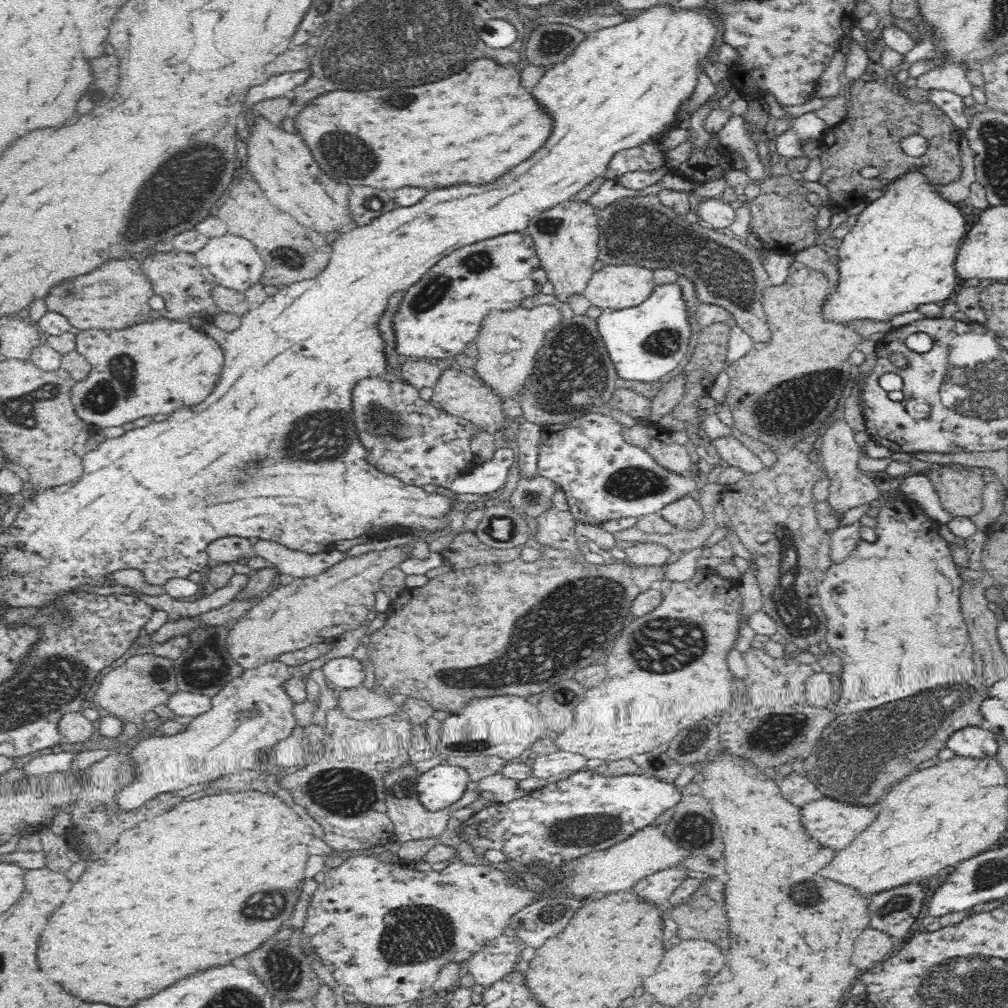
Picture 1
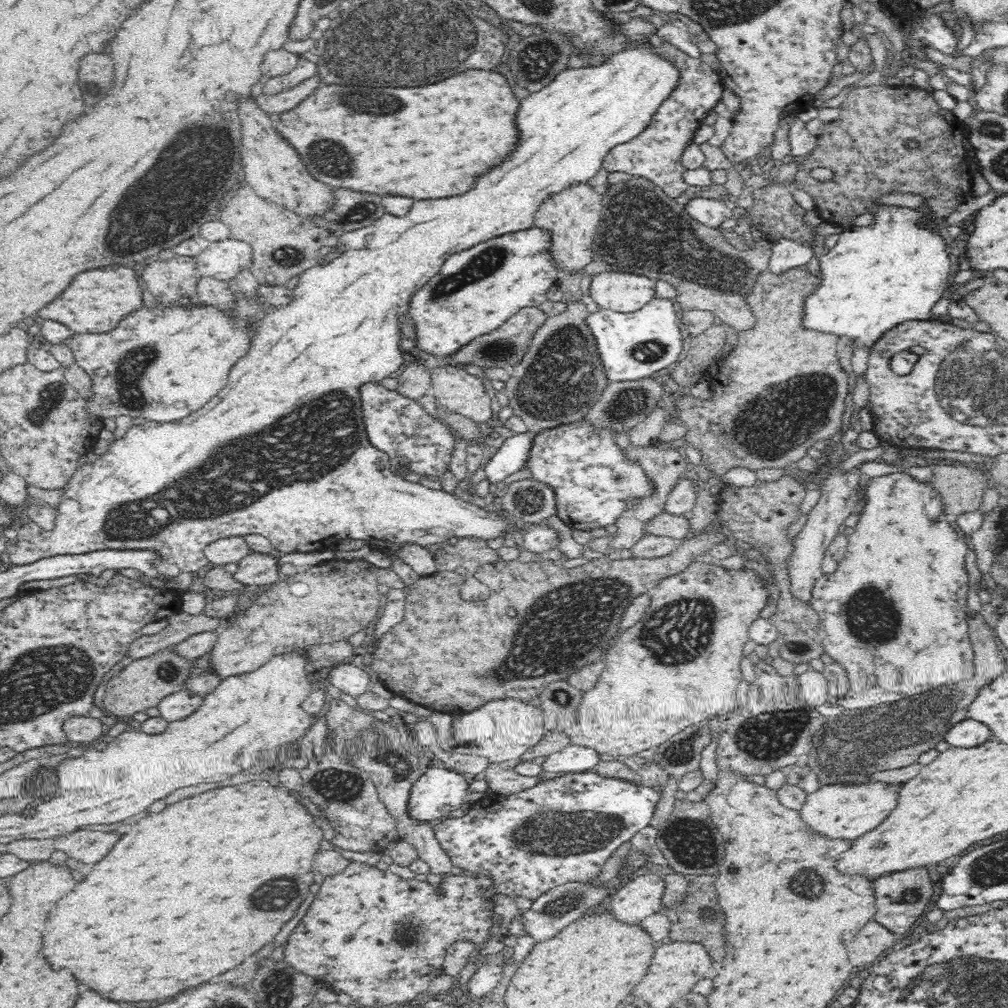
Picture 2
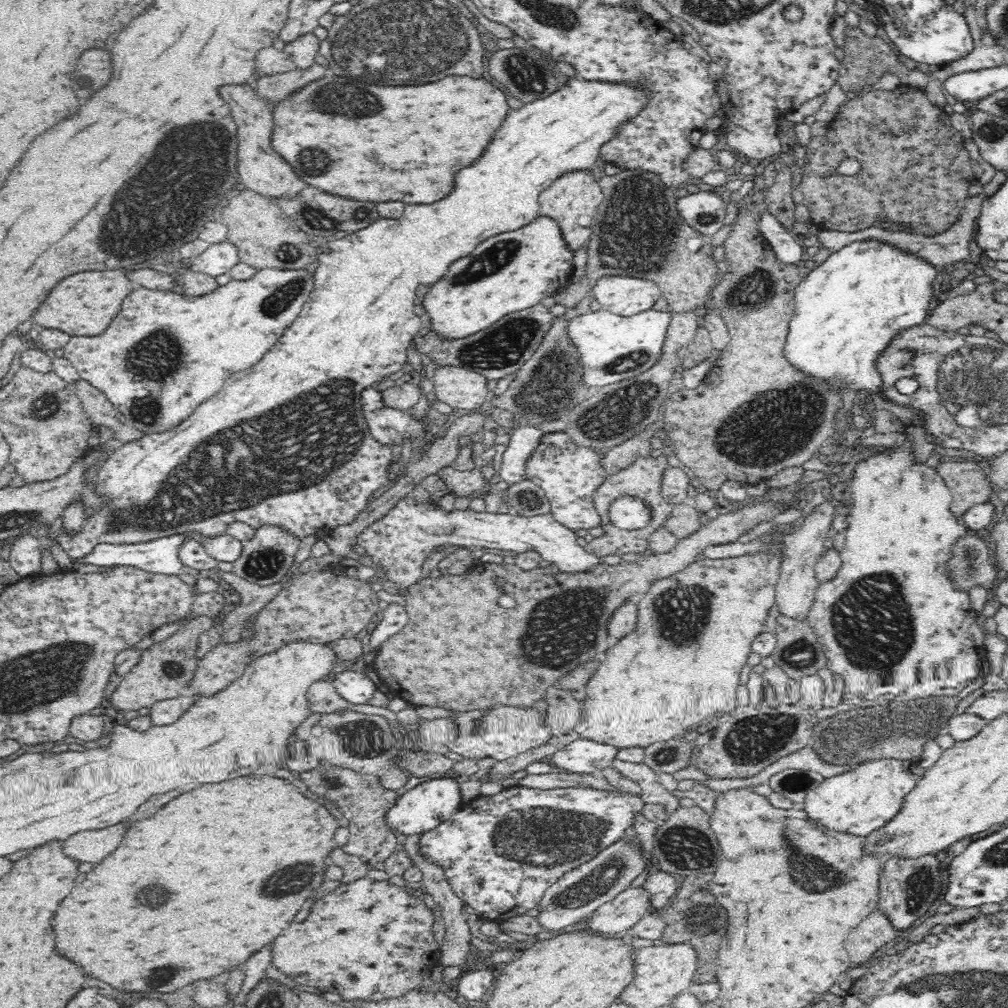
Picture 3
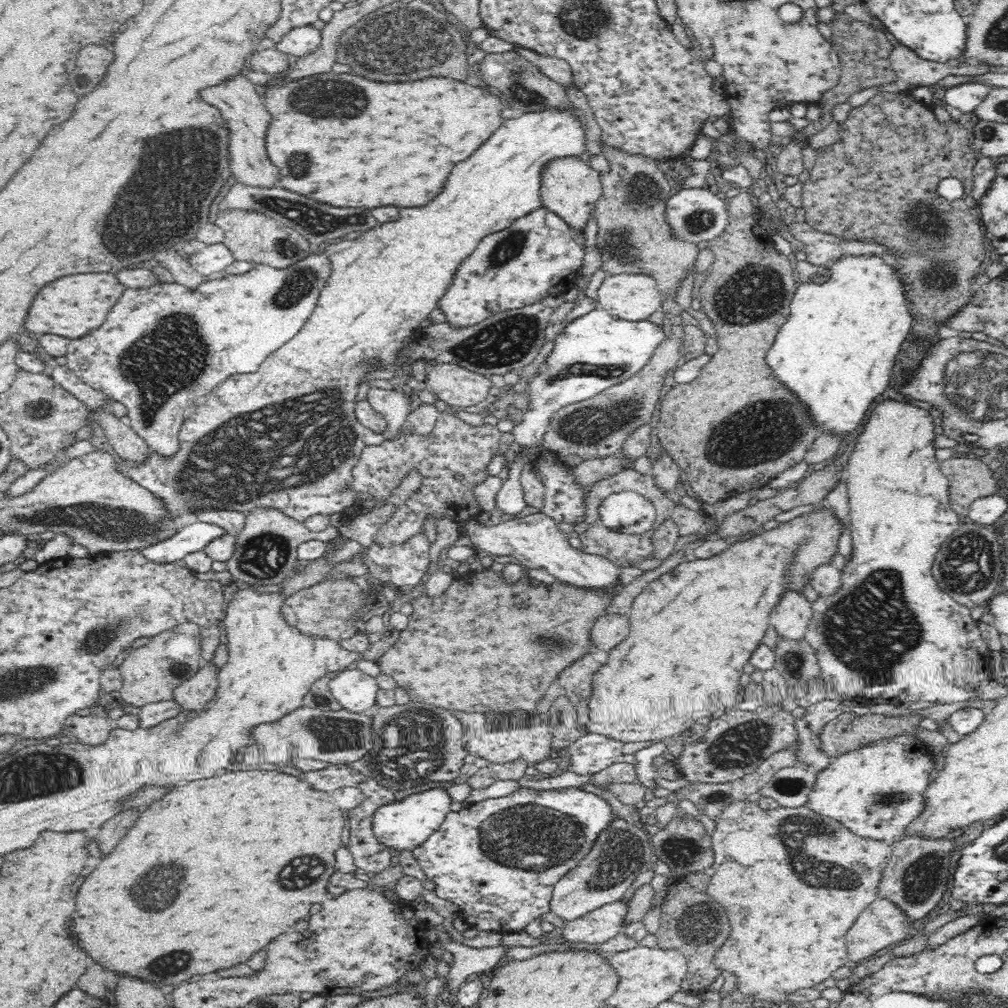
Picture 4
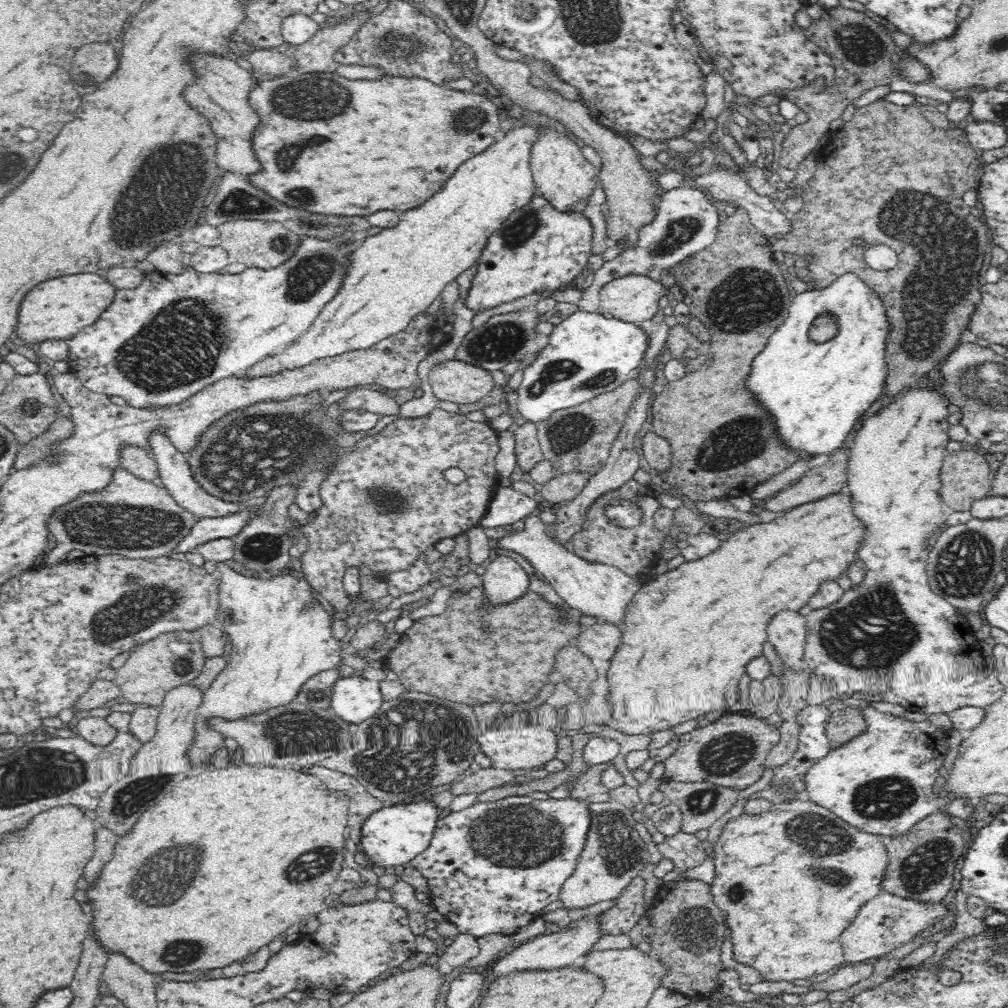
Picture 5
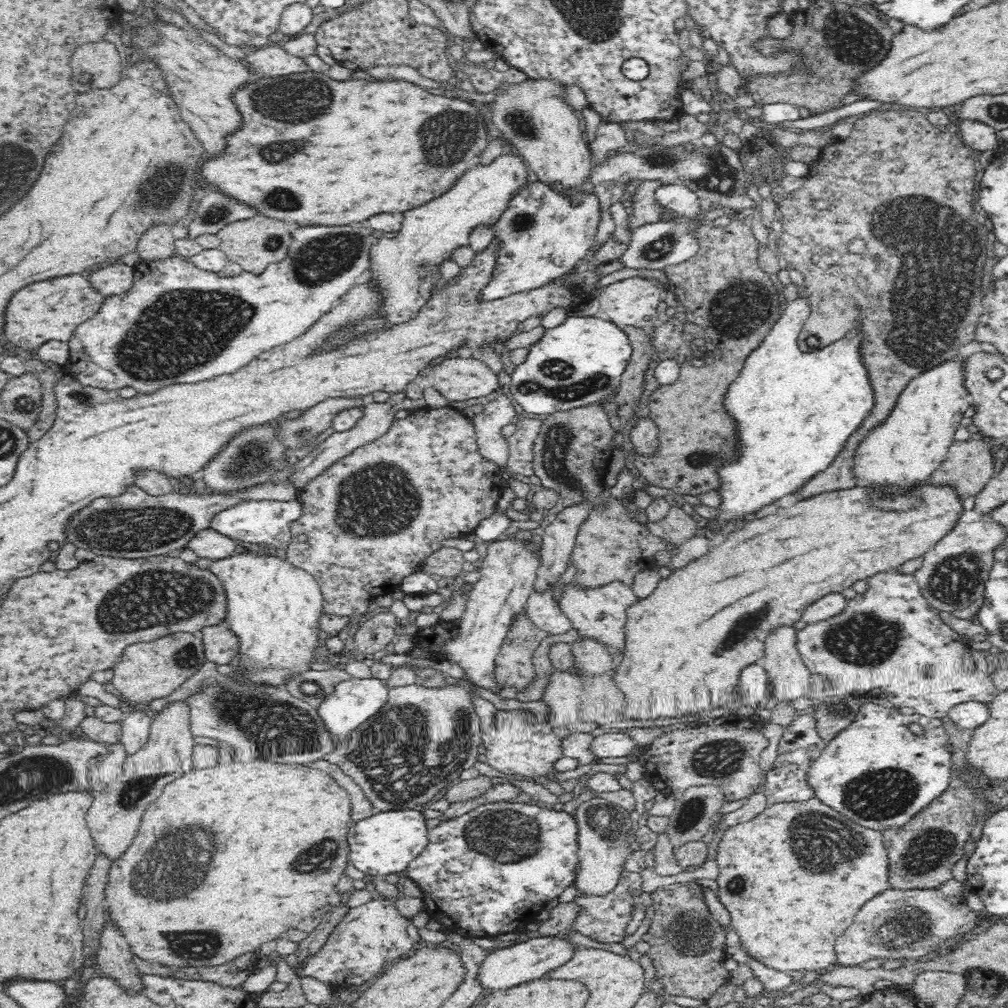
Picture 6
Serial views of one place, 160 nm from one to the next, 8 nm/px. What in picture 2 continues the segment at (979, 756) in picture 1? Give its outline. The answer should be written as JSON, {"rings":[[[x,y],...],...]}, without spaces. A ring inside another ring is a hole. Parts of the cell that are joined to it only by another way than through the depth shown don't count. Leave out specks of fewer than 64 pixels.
{"rings":[[[971,718],[952,726],[945,736],[950,747],[962,749],[977,748],[993,740],[992,731],[985,724]]]}

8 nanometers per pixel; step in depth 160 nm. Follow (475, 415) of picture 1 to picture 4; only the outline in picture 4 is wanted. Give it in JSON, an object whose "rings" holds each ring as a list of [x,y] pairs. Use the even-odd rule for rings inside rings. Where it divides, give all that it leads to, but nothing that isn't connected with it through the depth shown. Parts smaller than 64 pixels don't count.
{"rings":[[[440,364],[427,371],[426,383],[442,406],[467,408],[482,402],[491,387],[489,377],[456,364]]]}

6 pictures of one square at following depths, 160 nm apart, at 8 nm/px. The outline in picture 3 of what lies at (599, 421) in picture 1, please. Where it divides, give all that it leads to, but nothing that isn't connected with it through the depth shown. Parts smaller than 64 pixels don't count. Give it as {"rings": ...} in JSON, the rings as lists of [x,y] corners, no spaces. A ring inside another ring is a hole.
{"rings":[[[566,431],[544,433],[540,437],[538,446],[532,451],[530,458],[526,461],[525,471],[527,478],[534,484],[540,486],[546,493],[550,501],[550,510],[554,518],[564,526],[574,530],[582,530],[587,528],[596,528],[602,524],[602,516],[598,513],[598,509],[594,506],[594,492],[606,482],[608,478],[608,470],[604,469],[602,460],[604,454],[600,454],[596,447],[588,447],[576,443]]]}

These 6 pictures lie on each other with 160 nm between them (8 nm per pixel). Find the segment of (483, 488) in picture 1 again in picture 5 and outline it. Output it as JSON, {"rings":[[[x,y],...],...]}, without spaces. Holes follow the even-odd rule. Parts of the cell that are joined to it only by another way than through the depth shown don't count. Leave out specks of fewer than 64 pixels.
{"rings":[[[576,311],[562,321],[556,322],[550,335],[548,345],[537,354],[536,359],[523,368],[523,378],[518,388],[519,413],[526,422],[538,425],[548,421],[552,413],[563,409],[571,409],[586,401],[591,401],[599,394],[614,390],[626,382],[639,369],[644,361],[644,354],[648,350],[650,337],[648,333],[631,322],[602,313]],[[497,487],[491,496],[486,514],[480,525],[484,528],[506,527],[532,514],[536,503],[532,497],[514,489],[514,487]]]}

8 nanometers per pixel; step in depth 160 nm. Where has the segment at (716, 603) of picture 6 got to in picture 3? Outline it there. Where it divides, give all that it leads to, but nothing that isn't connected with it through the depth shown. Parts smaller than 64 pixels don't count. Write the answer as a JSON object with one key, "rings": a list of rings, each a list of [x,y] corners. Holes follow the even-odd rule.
{"rings":[[[771,549],[768,551],[756,552],[754,554],[744,554],[736,558],[726,559],[704,559],[696,561],[682,569],[679,573],[674,573],[668,578],[662,578],[654,582],[650,586],[646,595],[638,598],[638,626],[634,632],[630,632],[628,636],[624,636],[614,648],[610,648],[606,652],[606,660],[601,663],[600,668],[586,684],[586,699],[581,704],[582,724],[578,726],[578,734],[580,739],[588,741],[608,744],[620,750],[623,748],[643,748],[646,749],[650,744],[656,742],[666,742],[672,738],[678,737],[688,729],[703,723],[712,723],[717,715],[725,715],[731,713],[738,705],[738,686],[740,686],[740,673],[746,665],[747,658],[752,652],[751,644],[758,634],[767,630],[766,614],[770,611],[770,606],[776,604],[774,602],[774,586],[779,580],[779,552],[780,549]]]}

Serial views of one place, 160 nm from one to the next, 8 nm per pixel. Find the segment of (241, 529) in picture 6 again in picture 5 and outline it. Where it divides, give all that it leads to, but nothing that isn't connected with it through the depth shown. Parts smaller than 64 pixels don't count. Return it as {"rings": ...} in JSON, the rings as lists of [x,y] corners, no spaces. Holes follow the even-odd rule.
{"rings":[[[240,510],[238,514],[230,514],[224,518],[204,518],[198,519],[190,532],[174,547],[173,552],[192,552],[197,546],[206,542],[228,537],[232,538],[249,521],[251,511]]]}

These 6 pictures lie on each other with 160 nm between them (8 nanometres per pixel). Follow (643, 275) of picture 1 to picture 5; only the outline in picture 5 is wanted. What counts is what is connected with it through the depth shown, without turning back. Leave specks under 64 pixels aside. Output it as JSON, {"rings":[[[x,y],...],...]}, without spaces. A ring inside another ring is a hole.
{"rings":[[[628,274],[607,282],[599,292],[599,312],[622,322],[650,320],[658,311],[662,285],[642,274]]]}

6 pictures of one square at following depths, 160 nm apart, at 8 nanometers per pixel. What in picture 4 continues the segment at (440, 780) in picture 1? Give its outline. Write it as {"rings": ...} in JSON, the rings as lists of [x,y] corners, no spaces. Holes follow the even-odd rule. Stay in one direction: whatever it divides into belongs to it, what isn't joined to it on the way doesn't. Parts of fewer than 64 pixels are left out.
{"rings":[[[430,788],[424,792],[410,794],[403,800],[386,804],[376,810],[372,818],[374,833],[384,845],[388,845],[392,850],[398,852],[404,849],[413,850],[440,828],[448,813],[451,812],[450,804],[452,800],[446,788]]]}

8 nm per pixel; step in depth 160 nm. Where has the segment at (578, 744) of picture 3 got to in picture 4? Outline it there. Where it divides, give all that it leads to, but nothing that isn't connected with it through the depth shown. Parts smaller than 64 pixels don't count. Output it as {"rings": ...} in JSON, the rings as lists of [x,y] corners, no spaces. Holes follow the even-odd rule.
{"rings":[[[584,732],[562,752],[570,760],[569,770],[576,774],[598,774],[623,759],[623,744],[600,734]]]}

